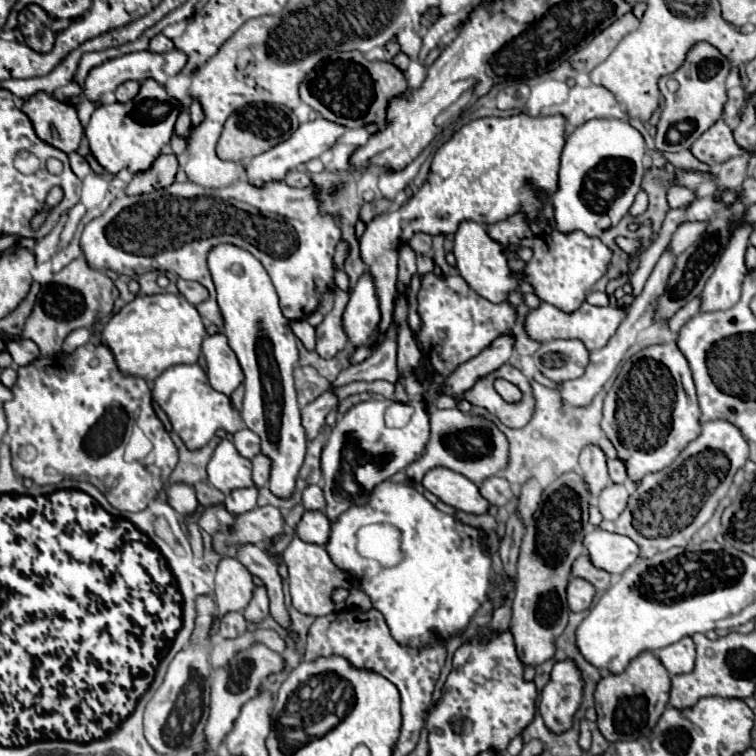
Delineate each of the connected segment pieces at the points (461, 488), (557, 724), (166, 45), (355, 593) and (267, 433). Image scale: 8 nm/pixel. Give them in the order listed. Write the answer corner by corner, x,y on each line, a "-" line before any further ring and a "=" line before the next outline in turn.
446,467
430,469
424,475
422,485
430,493
434,493
440,501
444,501
446,505
458,511
472,513
472,515
484,515
488,511
490,503
478,493
478,487
464,475
450,471
=
556,661
538,703
538,713
554,735
560,735
572,727
572,719
582,703
582,691
584,679
576,661
=
156,35
152,41
150,41
150,47
148,47
150,51
154,51
154,53
166,53
166,51
172,51
174,49
174,43
172,43
172,39
168,39
166,35
=
350,589
350,597
346,599
346,605
350,607
360,607
360,609
370,609
370,597
362,589
=
232,243
214,245
208,253
208,269
216,285
224,335
246,377
242,421
262,439
262,453
272,461
270,491
280,499
290,499
308,447
292,381
292,365
298,361
296,335
280,311
278,295
268,273
252,253

